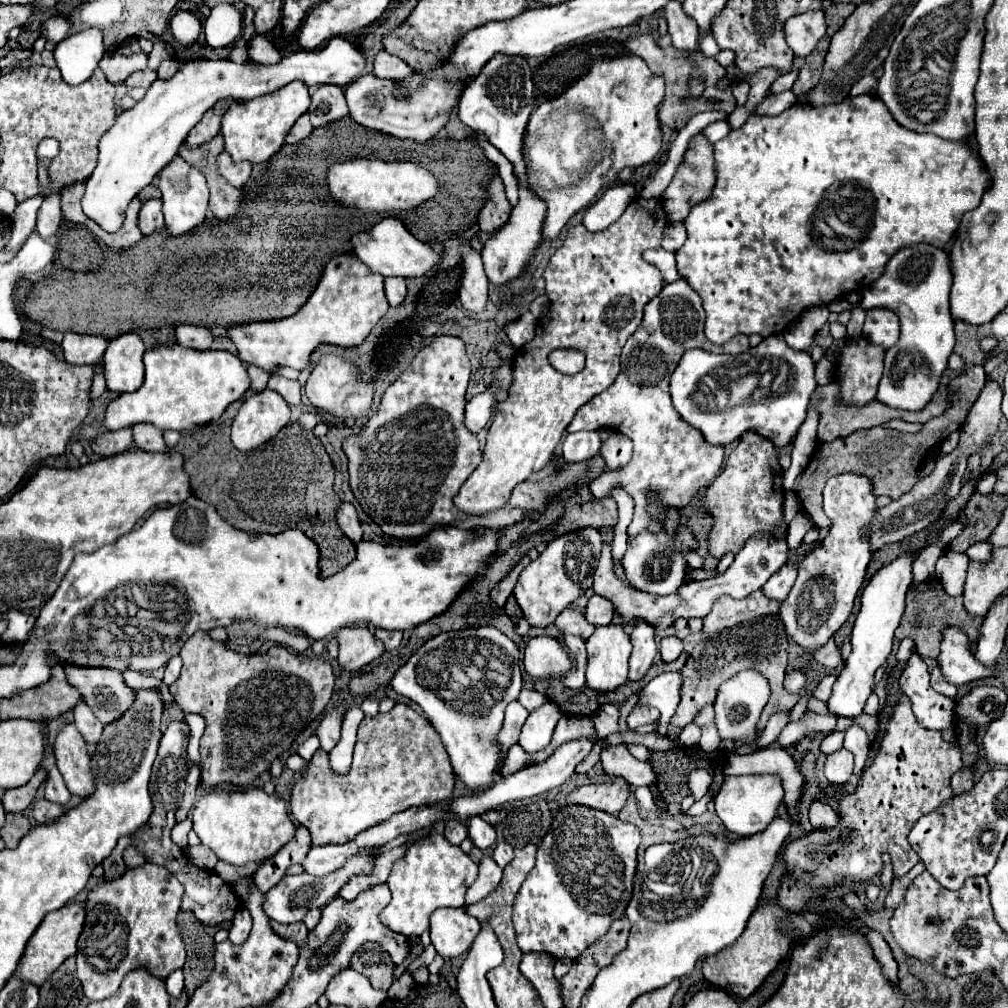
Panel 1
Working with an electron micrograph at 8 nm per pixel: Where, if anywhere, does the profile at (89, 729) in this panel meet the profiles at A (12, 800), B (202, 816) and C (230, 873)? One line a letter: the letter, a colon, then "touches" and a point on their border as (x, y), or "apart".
A: apart
B: apart
C: apart

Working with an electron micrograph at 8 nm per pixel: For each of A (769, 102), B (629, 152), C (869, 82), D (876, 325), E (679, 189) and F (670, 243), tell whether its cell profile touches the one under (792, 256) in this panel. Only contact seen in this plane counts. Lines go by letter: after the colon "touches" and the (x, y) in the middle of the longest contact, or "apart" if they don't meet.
A: touches (775, 114)
B: apart
C: touches (861, 94)
D: apart
E: touches (712, 187)
F: touches (686, 236)

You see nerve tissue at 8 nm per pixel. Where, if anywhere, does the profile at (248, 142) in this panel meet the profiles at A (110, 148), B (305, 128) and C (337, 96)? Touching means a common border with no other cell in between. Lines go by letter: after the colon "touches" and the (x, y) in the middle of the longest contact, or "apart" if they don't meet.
A: touches (275, 90)
B: touches (293, 124)
C: touches (310, 101)

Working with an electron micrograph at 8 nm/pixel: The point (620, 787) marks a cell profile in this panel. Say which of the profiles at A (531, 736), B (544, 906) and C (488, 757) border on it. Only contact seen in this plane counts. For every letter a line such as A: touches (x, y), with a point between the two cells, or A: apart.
A: apart
B: touches (592, 807)
C: apart

